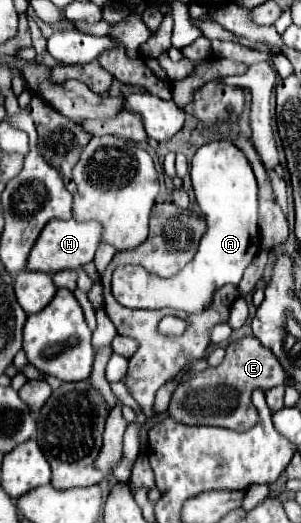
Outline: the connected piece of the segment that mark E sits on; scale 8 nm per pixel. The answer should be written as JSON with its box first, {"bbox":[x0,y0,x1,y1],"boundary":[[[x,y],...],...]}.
{"bbox":[168,337,284,431],"boundary":[[[244,337],[226,347],[226,359],[218,367],[204,369],[202,373],[194,375],[188,383],[178,385],[170,401],[168,413],[184,425],[214,425],[224,429],[246,431],[258,421],[256,409],[250,401],[252,391],[266,391],[276,385],[284,385],[284,381],[284,369],[280,367],[272,351],[264,349],[256,337]]]}

